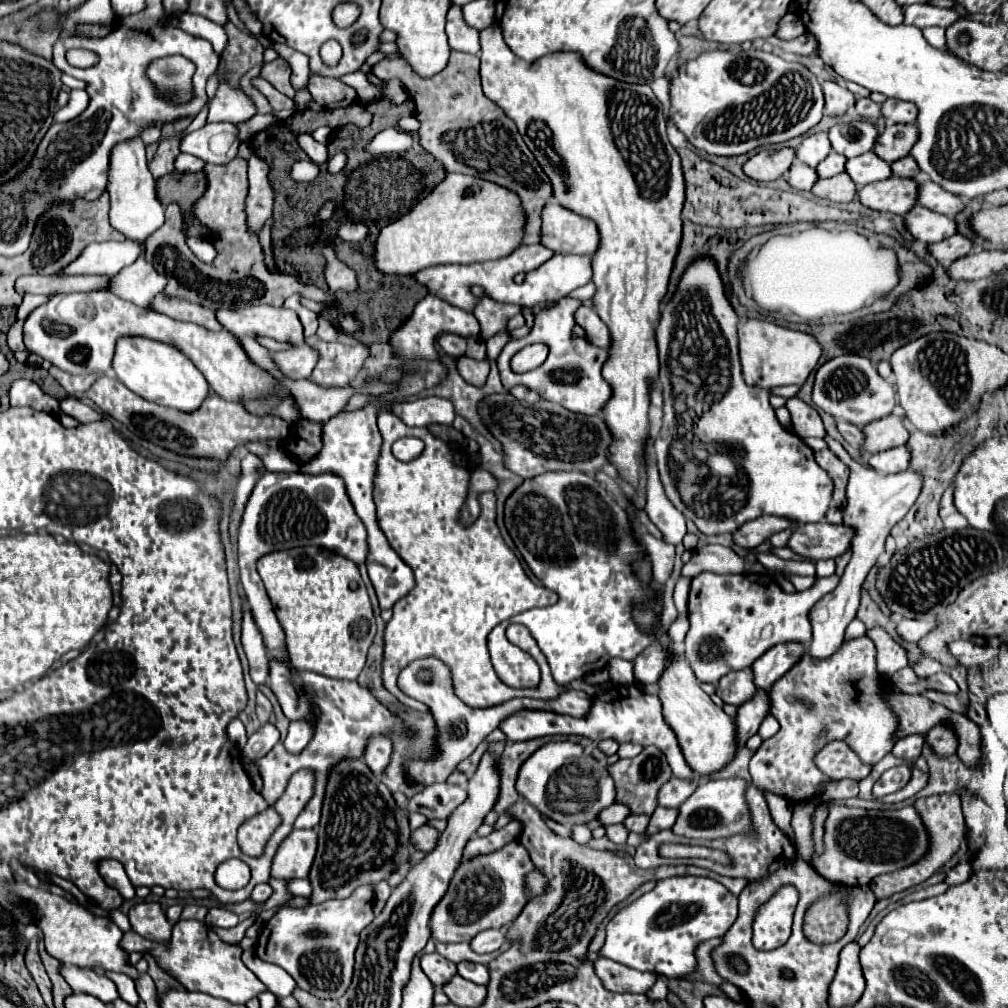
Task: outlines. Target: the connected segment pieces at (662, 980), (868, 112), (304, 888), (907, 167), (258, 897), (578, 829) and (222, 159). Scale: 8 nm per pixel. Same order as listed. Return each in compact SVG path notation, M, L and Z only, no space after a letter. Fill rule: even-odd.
M659 976L657 982L655 982L655 986L647 992L647 998L653 1000L653 1002L655 1002L655 1000L663 1000L663 998L667 996L667 992L669 992L669 990L667 990L667 982L669 982L669 980L667 980L665 976Z
M859 98L857 104L855 104L855 110L857 110L857 114L859 114L861 118L871 120L871 122L881 116L881 106L875 104L871 98Z
M287 880L287 892L291 896L305 896L309 898L311 896L311 884L309 880Z
M905 156L893 162L891 170L893 170L893 176L901 176L901 178L915 178L919 174L919 166L911 156Z
M257 884L251 892L251 902L255 904L263 904L267 898L271 896L271 886L269 884Z
M571 826L571 838L579 844L587 844L591 838L591 830L587 826Z
M219 122L219 124L205 124L203 128L185 134L181 144L179 144L179 150L185 152L185 154L193 154L193 156L197 156L197 158L201 158L203 162L209 162L209 164L227 164L231 158L235 158L237 146L239 146L237 128L229 122ZM223 132L231 134L233 140L231 140L231 146L227 148L225 154L217 154L217 152L211 150L211 140L217 134L223 134Z

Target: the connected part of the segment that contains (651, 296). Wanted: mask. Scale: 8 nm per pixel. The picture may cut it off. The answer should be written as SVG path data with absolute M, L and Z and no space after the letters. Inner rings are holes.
M497 24L481 32L481 80L483 92L517 124L525 144L537 156L553 186L553 198L567 210L593 220L599 230L599 248L591 256L595 296L593 308L611 332L609 358L603 366L603 378L609 380L613 398L603 406L603 418L613 434L607 460L617 468L623 482L635 488L631 502L645 510L645 494L639 492L641 468L645 466L647 440L651 438L649 394L659 374L659 354L655 326L661 318L661 300L669 290L669 278L679 252L683 224L681 208L685 202L685 184L681 162L665 134L665 114L651 86L625 84L589 70L577 54L547 54L531 64L521 62L503 42Z

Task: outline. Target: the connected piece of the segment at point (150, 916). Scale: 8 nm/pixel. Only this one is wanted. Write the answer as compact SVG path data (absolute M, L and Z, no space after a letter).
M139 902L131 906L129 922L137 934L143 934L143 938L151 942L169 942L171 938L171 924L157 902Z

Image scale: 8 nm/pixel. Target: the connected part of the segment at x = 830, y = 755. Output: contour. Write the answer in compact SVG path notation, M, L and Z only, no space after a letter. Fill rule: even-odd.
M833 740L827 746L823 746L815 754L815 764L829 778L863 780L871 772L871 766L863 764L859 756L847 746L847 742L841 740Z

